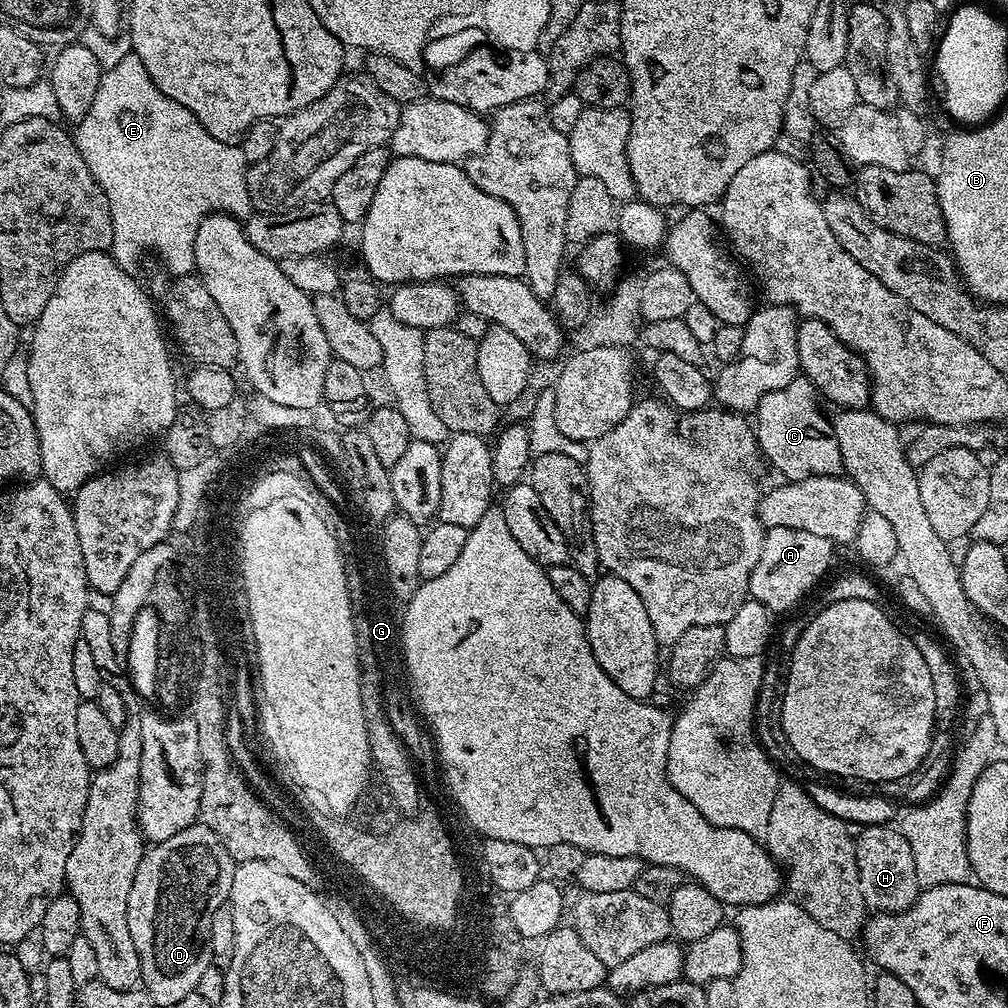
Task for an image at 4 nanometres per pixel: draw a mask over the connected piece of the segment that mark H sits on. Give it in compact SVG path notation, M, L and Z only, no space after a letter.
M888 824L861 827L859 832L855 837L856 861L865 909L873 913L906 910L922 891L918 870L914 870L914 853L910 850L910 842L906 842L899 827Z

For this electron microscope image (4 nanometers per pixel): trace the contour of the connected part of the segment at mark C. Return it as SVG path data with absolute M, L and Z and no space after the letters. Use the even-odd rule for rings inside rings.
M797 378L790 382L790 386L782 386L782 390L770 390L758 402L754 410L754 431L756 444L760 448L760 455L768 460L781 472L785 481L801 480L811 476L839 476L843 473L842 450L838 450L838 438L832 429L831 419L816 405L818 393L809 380Z

